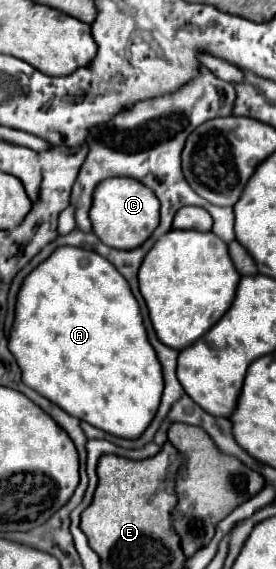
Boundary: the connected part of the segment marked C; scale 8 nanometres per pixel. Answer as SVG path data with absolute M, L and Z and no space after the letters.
M116 176L116 178L106 178L102 180L92 198L92 208L90 208L90 222L92 222L92 232L106 244L118 250L130 250L148 240L148 236L154 232L158 226L158 208L160 202L154 196L150 188L146 188L142 182L128 178L128 176Z

